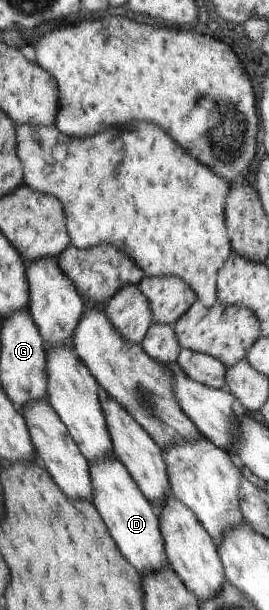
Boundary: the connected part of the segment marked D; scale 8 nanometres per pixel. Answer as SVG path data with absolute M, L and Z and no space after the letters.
M113 453L104 460L89 464L94 493L92 504L98 508L123 557L143 576L166 568L168 562L159 515L133 481L123 462Z

